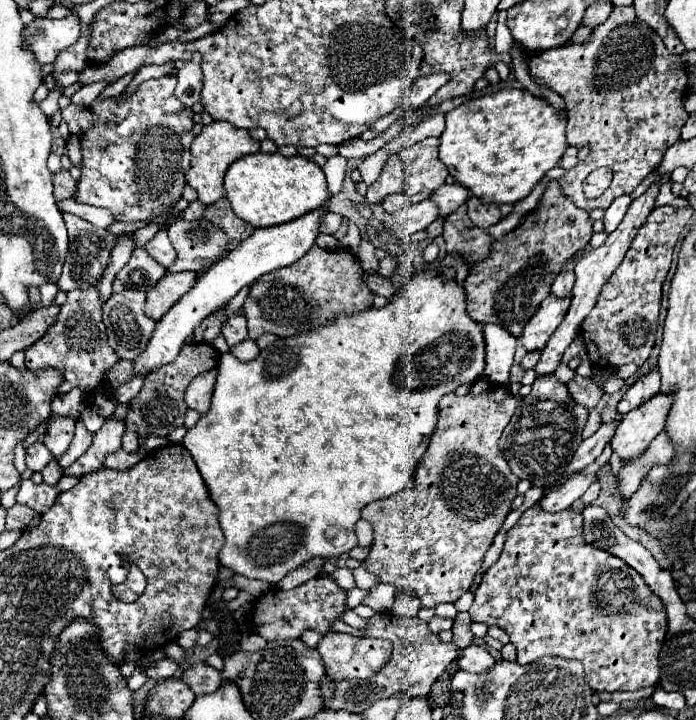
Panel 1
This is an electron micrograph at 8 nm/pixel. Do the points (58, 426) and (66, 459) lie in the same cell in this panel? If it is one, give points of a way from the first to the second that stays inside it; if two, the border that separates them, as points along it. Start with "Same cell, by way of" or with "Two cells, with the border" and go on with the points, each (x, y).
Two cells, with the border (55, 458), (60, 457), (69, 449), (69, 445), (74, 437), (76, 418)

